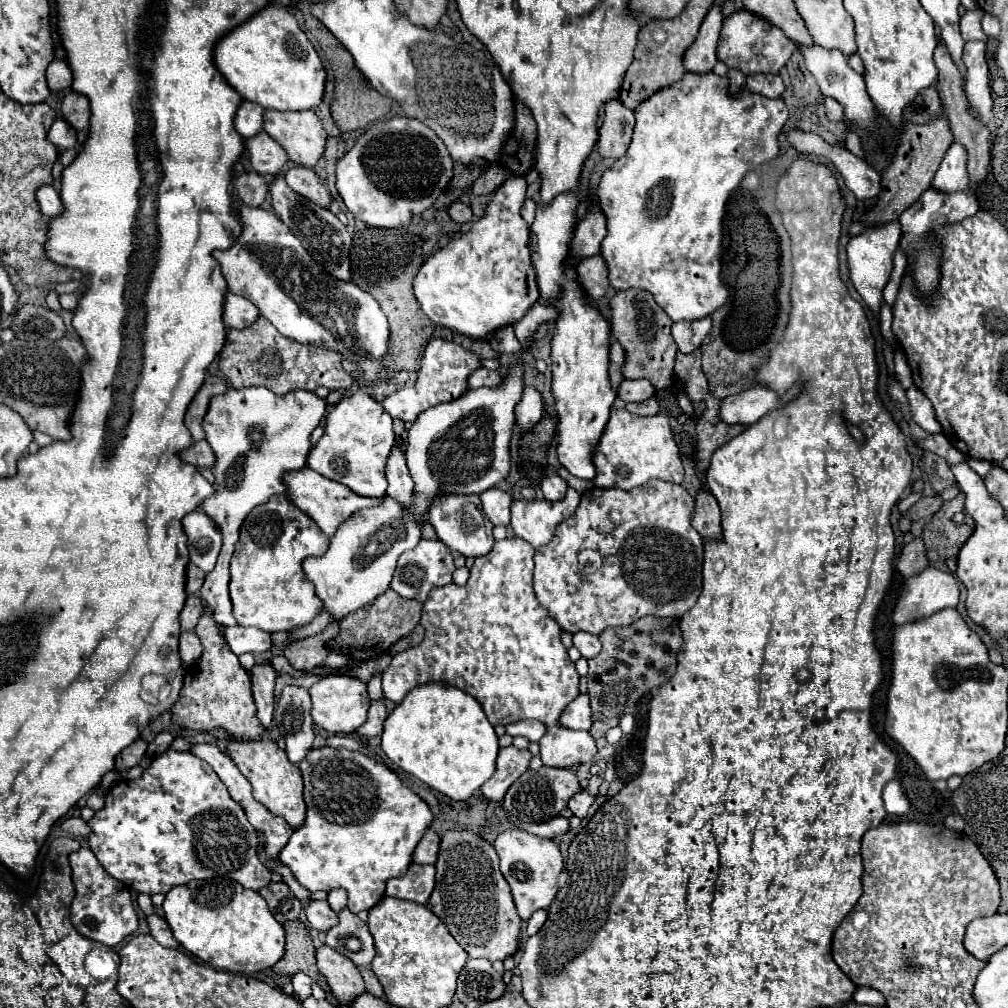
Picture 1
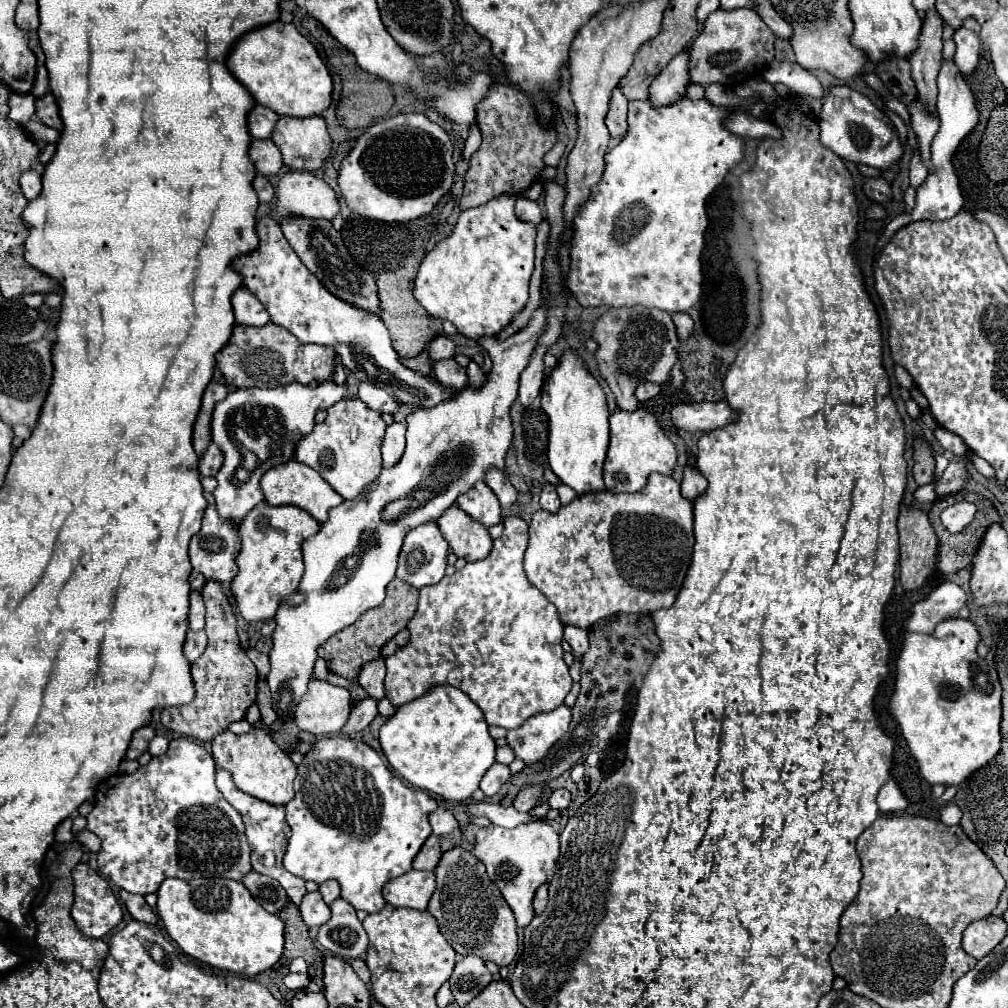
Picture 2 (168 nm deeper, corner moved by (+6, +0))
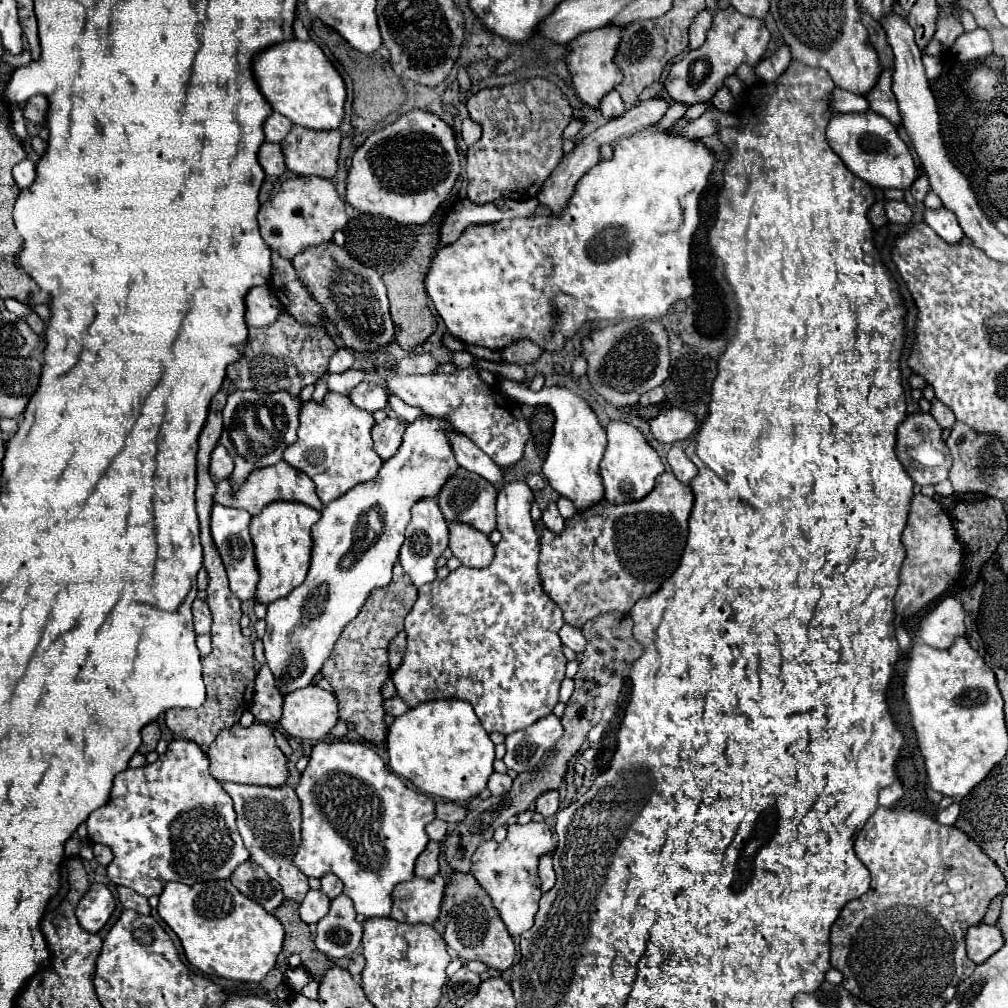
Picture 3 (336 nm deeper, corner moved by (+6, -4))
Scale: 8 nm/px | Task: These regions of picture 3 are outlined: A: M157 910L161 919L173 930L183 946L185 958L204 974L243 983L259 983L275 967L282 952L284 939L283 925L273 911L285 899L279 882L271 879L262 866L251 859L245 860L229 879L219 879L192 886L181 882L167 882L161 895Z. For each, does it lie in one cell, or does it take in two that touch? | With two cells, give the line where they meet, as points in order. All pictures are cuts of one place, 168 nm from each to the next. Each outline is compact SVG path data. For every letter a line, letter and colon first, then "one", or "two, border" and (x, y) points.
A: two, border (227, 879), (242, 893), (271, 913)

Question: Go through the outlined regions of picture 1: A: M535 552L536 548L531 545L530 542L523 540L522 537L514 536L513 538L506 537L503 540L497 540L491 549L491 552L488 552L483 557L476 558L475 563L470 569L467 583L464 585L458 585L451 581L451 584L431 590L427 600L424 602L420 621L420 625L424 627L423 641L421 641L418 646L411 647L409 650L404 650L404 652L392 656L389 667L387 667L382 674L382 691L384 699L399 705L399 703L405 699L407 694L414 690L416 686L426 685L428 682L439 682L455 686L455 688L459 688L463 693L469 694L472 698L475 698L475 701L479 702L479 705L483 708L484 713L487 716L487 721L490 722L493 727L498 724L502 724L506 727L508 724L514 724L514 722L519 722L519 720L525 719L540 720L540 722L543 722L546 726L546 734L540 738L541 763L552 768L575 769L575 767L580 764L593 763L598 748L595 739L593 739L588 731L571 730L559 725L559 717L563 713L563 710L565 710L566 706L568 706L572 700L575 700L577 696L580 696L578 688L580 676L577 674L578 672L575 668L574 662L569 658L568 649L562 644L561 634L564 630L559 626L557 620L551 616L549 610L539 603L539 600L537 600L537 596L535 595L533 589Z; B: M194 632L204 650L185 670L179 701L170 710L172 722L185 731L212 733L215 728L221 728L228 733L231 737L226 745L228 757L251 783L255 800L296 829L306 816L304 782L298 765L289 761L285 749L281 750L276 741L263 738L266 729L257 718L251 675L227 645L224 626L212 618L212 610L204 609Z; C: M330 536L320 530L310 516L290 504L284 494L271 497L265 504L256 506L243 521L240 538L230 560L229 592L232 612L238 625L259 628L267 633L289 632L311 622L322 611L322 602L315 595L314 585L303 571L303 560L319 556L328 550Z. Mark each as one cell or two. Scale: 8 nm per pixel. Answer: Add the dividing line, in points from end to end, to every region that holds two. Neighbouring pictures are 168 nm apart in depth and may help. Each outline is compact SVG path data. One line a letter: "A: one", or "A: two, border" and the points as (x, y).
A: one
B: two, border (231, 738), (249, 740), (262, 738)
C: one

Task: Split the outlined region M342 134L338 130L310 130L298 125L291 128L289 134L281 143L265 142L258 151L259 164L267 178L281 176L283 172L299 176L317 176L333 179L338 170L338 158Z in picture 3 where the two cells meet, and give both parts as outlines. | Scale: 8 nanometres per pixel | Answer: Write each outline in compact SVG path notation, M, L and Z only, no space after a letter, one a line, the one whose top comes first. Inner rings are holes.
M298 125L281 142L291 175L333 179L338 170L342 134L338 130L310 130Z
M265 142L258 151L259 164L267 178L275 179L273 176L287 174L284 154L280 143Z

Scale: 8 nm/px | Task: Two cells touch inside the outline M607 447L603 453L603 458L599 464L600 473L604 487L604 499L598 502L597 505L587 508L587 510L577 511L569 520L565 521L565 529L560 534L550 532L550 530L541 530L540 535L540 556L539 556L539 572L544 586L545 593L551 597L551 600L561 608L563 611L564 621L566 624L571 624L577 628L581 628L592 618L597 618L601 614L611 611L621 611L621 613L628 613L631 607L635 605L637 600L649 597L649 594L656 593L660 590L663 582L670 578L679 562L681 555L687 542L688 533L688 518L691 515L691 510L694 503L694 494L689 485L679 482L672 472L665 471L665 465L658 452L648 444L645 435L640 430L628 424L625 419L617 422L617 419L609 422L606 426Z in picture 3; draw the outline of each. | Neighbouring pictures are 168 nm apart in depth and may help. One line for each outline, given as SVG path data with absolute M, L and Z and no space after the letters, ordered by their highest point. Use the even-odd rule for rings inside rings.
M617 419L606 426L607 447L599 464L604 487L604 499L610 504L628 504L641 500L653 490L655 481L665 465L658 452L648 444L640 430L628 424L625 419Z
M664 471L656 478L653 490L641 500L610 504L603 499L587 510L577 511L565 521L565 529L560 534L541 530L538 568L542 586L563 611L565 623L580 629L601 614L611 611L628 613L637 600L660 590L681 561L693 503L694 494L689 485L679 482L672 472Z

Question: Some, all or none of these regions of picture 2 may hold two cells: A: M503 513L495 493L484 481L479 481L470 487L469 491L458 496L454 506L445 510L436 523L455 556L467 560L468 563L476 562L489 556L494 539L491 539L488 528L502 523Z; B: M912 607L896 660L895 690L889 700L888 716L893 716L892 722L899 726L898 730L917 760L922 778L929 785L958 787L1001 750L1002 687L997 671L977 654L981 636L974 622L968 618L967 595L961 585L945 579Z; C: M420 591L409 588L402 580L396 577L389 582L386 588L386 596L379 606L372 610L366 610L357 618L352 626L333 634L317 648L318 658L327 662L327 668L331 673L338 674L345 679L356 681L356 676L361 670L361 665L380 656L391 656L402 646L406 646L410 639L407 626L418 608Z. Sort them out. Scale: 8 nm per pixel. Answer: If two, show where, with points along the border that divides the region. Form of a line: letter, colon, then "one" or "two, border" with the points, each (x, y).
A: two, border (454, 505), (460, 507), (487, 529)
B: two, border (968, 618), (949, 617), (942, 620), (930, 633), (906, 631)
C: two, border (406, 629), (403, 628), (398, 631), (380, 649), (380, 655)

